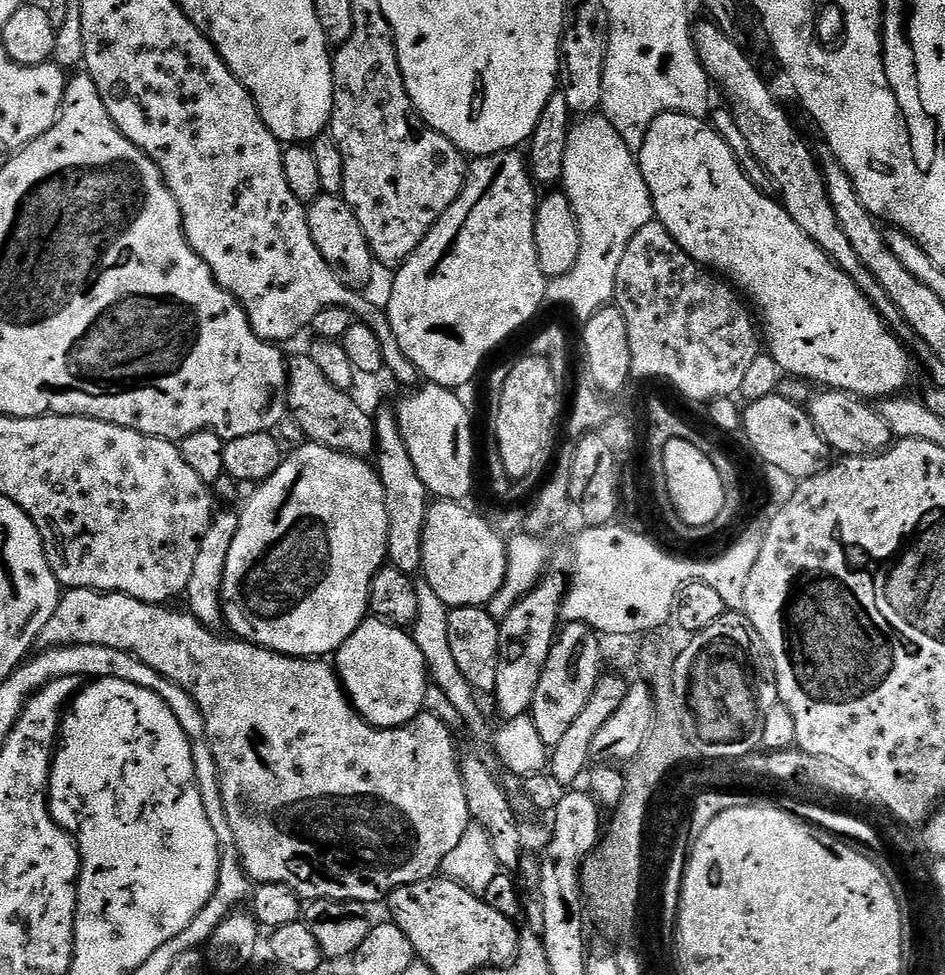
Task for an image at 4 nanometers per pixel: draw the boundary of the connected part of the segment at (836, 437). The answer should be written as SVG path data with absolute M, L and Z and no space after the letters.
M837 388L816 390L807 401L808 417L814 422L818 434L827 442L833 453L846 456L874 456L893 443L894 437L879 407L870 405L852 392L839 392Z

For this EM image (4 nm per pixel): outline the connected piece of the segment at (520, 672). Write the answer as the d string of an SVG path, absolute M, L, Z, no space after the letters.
M545 575L537 587L504 615L500 625L501 662L494 693L494 699L500 703L500 712L504 718L523 716L531 709L546 666L546 658L558 635L568 585L569 581L565 577L563 580L560 576Z

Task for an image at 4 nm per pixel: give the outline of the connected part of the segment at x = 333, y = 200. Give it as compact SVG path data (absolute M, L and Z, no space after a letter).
M321 194L313 204L307 205L307 210L310 238L314 238L314 246L318 246L322 258L326 258L346 287L364 290L372 280L374 257L354 210L340 194Z

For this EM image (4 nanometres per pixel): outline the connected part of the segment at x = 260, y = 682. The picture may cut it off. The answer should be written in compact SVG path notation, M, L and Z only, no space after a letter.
M69 588L60 597L58 610L54 612L54 618L50 618L50 622L42 628L42 634L38 634L36 639L36 648L41 653L51 652L58 648L75 648L83 646L86 648L113 648L119 652L124 652L141 665L144 664L148 668L153 668L160 676L165 676L168 680L173 680L176 684L181 684L190 695L196 699L196 704L200 707L200 712L204 716L208 716L208 732L212 735L212 752L216 755L216 768L220 771L220 796L224 799L224 812L228 815L228 824L232 827L232 836L236 839L236 848L240 851L240 860L244 863L244 868L249 872L247 875L251 877L257 885L262 884L285 884L290 886L300 896L301 901L311 902L313 900L353 900L359 904L367 904L375 906L376 903L387 901L392 895L395 888L401 888L404 884L413 884L414 882L422 882L423 880L433 879L443 869L446 854L450 854L450 850L454 850L454 846L458 846L458 842L462 842L462 834L466 834L466 830L470 827L472 814L470 806L467 805L466 786L463 784L463 774L460 772L461 757L456 756L456 744L452 741L452 732L439 720L436 716L428 716L429 714L421 714L407 726L398 728L377 728L374 724L369 724L359 712L352 706L349 693L345 692L344 685L340 682L337 669L333 667L327 659L324 658L301 658L298 656L283 656L281 652L271 652L269 648L260 648L256 644L250 644L247 640L239 638L231 638L232 640L223 640L213 629L207 628L202 621L197 620L195 616L187 611L171 612L171 607L161 606L159 604L147 604L133 596L127 596L121 592L95 592L93 588Z

